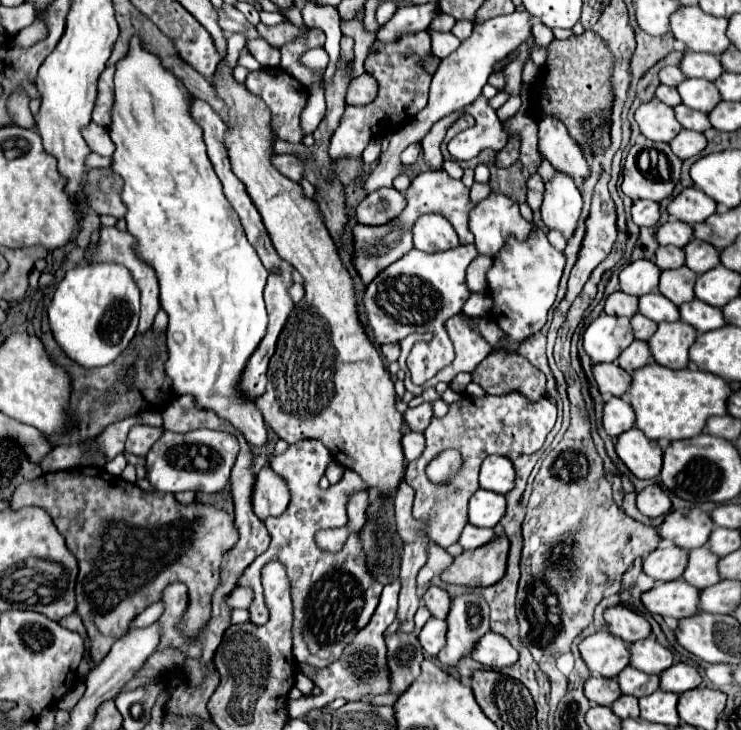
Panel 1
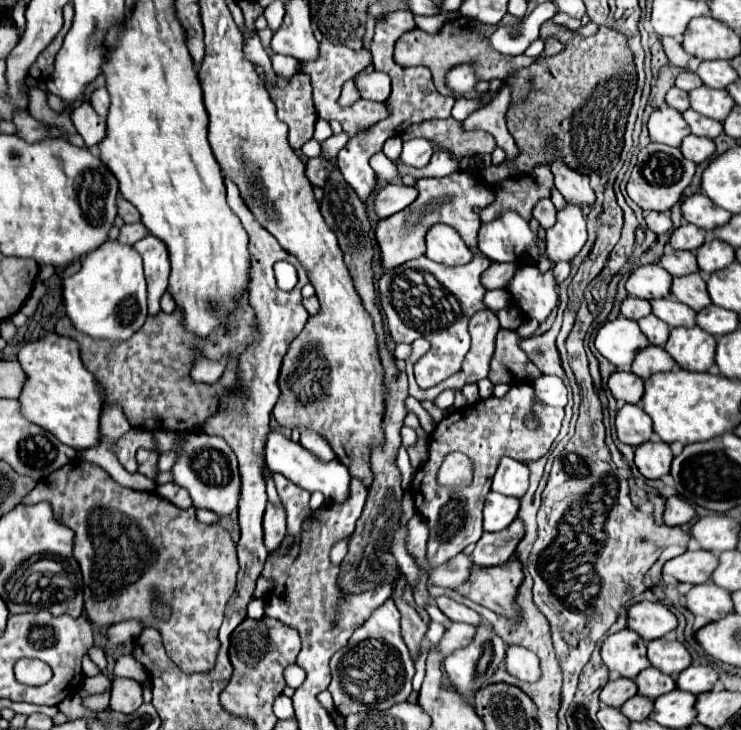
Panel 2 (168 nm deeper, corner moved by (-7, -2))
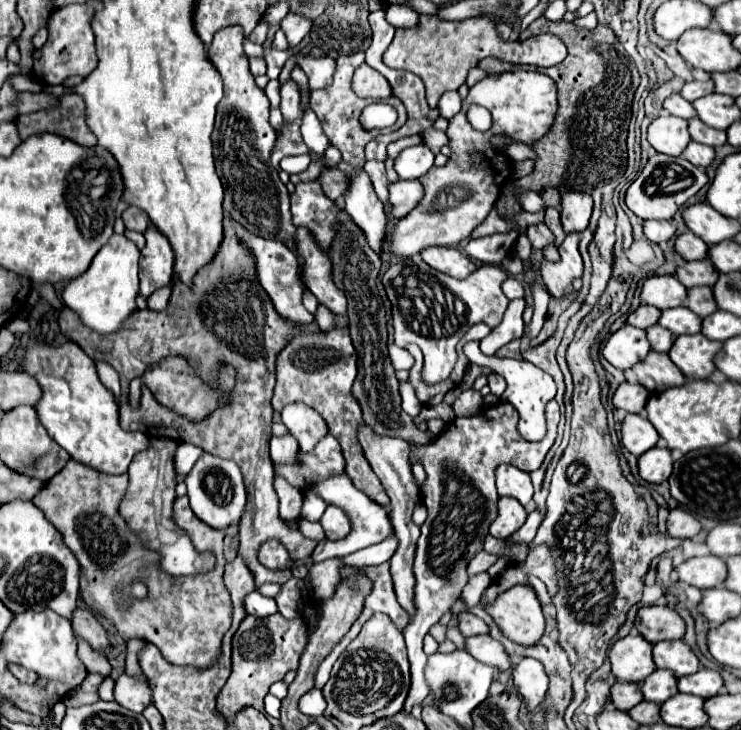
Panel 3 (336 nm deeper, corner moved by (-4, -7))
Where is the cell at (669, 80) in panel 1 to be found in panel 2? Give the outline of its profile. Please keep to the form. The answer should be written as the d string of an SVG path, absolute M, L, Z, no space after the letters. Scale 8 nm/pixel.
M682 72L680 76L678 76L678 80L676 80L676 86L680 88L680 90L684 90L684 92L692 92L694 88L698 88L702 84L702 80L694 74L694 72Z

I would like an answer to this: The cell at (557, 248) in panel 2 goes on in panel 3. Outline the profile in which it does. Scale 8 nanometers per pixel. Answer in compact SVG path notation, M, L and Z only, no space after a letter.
M567 233L565 241L559 245L559 261L541 261L541 277L547 287L547 291L555 297L561 297L565 287L571 283L571 279L581 277L583 273L583 259L579 255L579 235Z

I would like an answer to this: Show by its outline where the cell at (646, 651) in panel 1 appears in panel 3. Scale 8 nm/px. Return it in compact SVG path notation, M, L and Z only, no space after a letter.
M681 639L655 643L653 645L653 661L659 669L669 669L677 677L695 673L699 669L699 659L689 649L689 645L685 645Z

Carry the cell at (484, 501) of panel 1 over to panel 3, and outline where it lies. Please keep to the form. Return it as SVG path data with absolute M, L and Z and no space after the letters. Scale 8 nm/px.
M513 497L499 499L499 513L489 527L489 533L497 539L507 539L513 531L517 531L527 519L523 505Z

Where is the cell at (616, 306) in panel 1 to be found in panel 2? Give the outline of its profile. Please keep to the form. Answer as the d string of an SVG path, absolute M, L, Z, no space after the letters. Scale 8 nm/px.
M628 296L624 302L622 302L622 308L620 308L622 316L630 318L630 320L640 320L644 316L648 316L652 312L652 306L648 300L642 300L642 298L634 298L634 296Z

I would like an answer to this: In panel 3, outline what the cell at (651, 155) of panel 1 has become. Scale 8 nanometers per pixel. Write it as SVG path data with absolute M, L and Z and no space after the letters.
M653 153L647 165L641 169L639 177L629 185L625 193L627 207L641 219L671 219L677 209L695 195L707 183L703 169L697 169L683 157L669 157L663 153Z

